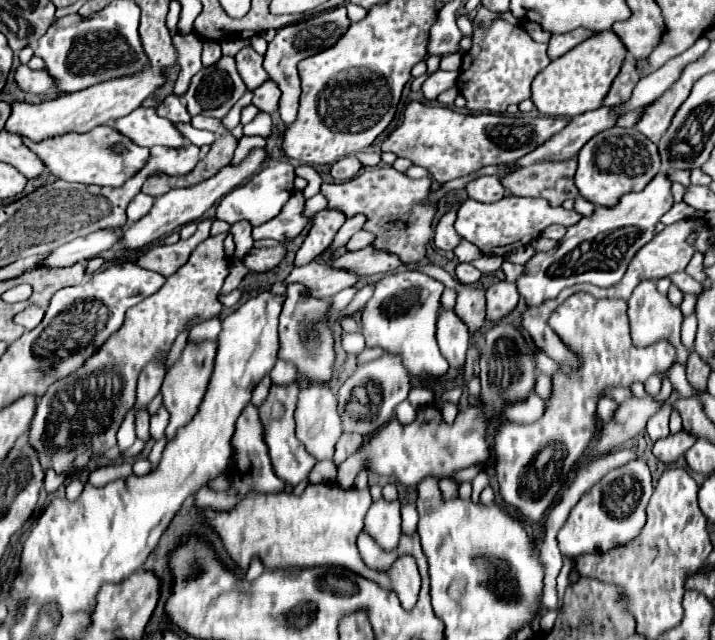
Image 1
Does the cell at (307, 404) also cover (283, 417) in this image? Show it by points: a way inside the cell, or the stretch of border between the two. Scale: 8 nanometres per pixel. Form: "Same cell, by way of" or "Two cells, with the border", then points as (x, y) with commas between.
Two cells, with the border (301, 385), (294, 413), (296, 437), (300, 439), (305, 450), (317, 462)

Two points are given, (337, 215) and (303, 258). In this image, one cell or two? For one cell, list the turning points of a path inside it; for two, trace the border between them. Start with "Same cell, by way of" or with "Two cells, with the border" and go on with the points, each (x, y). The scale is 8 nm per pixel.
Same cell, by way of (314, 235)

